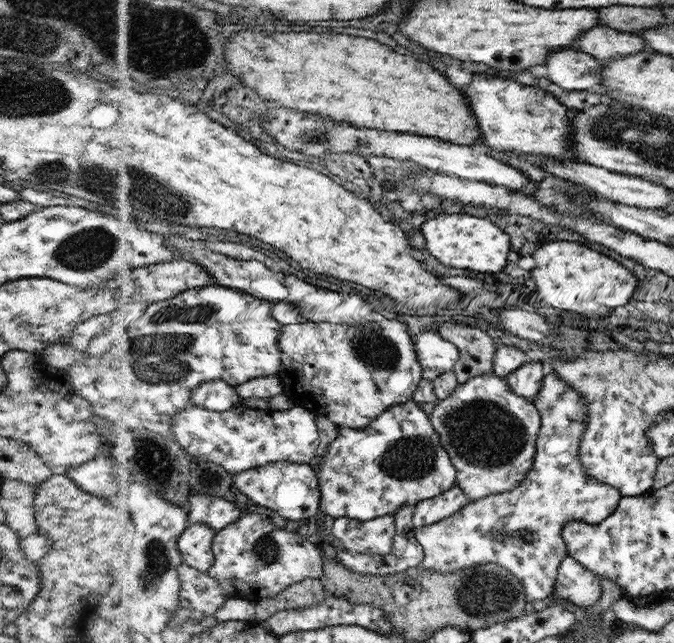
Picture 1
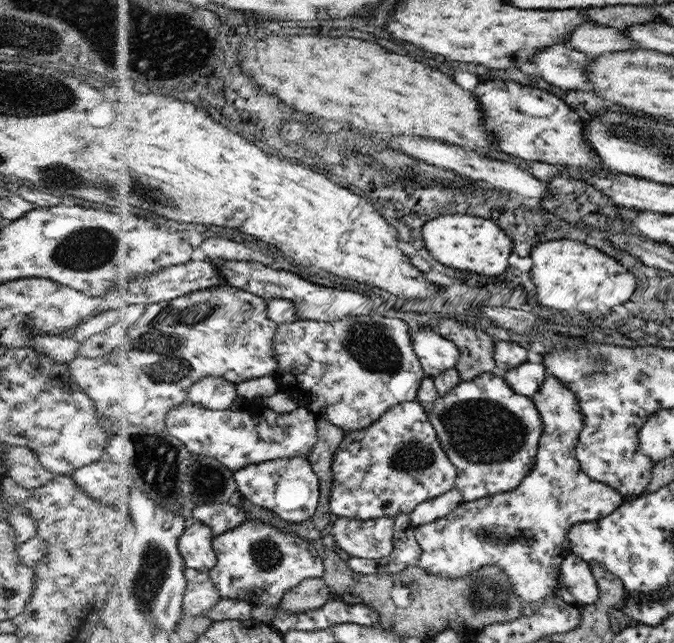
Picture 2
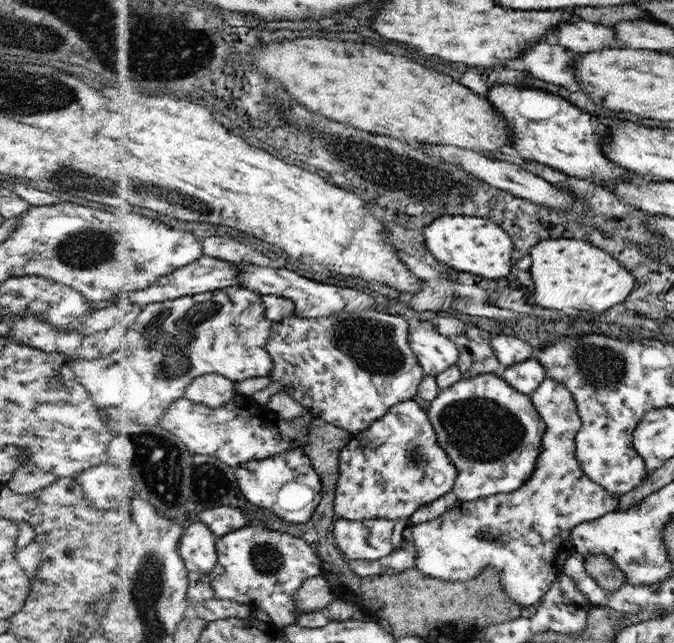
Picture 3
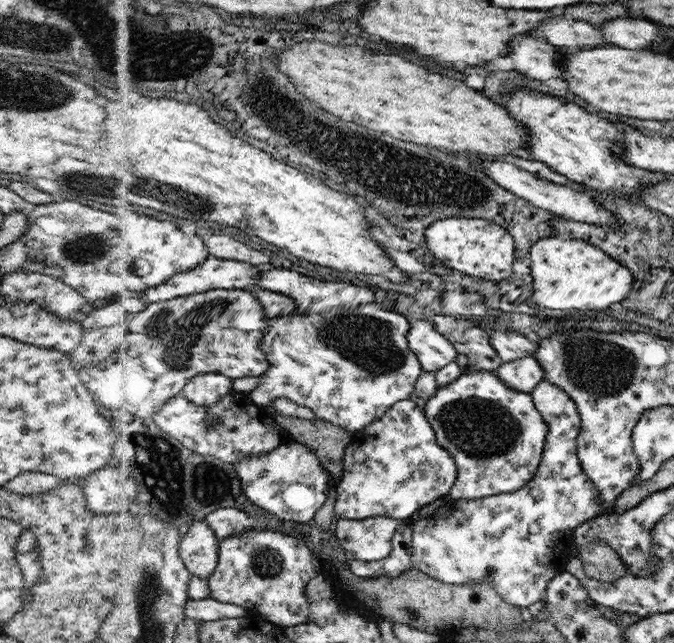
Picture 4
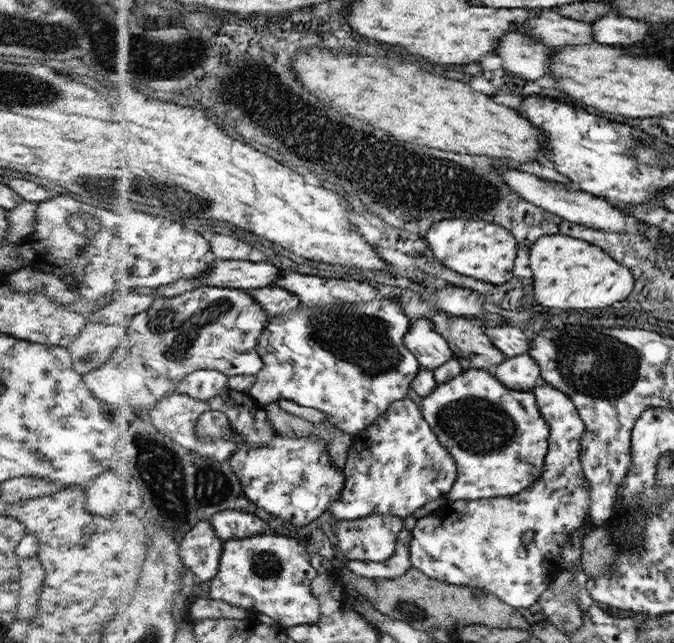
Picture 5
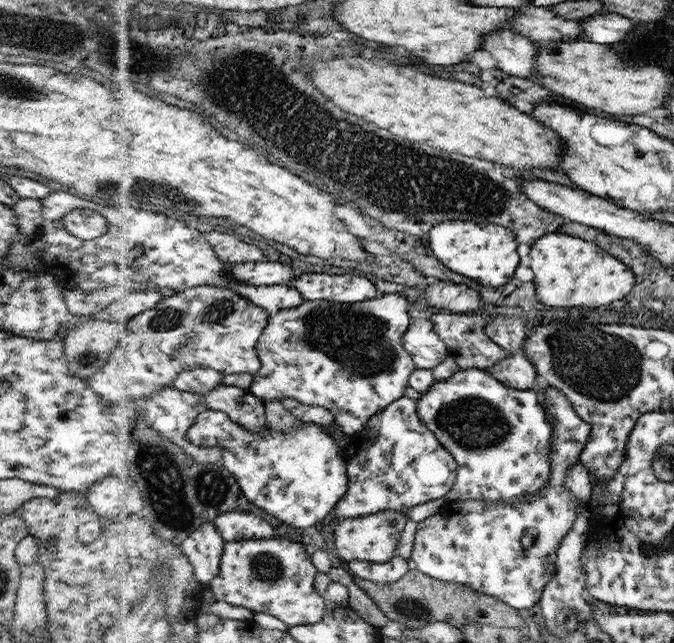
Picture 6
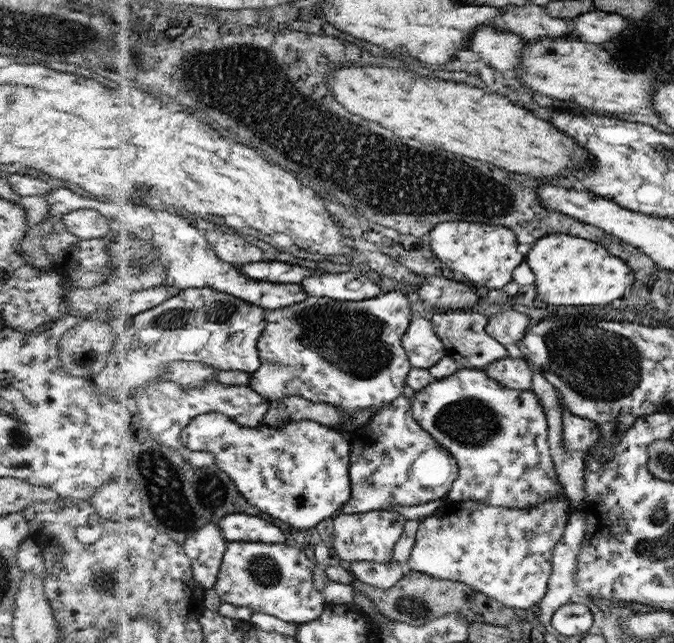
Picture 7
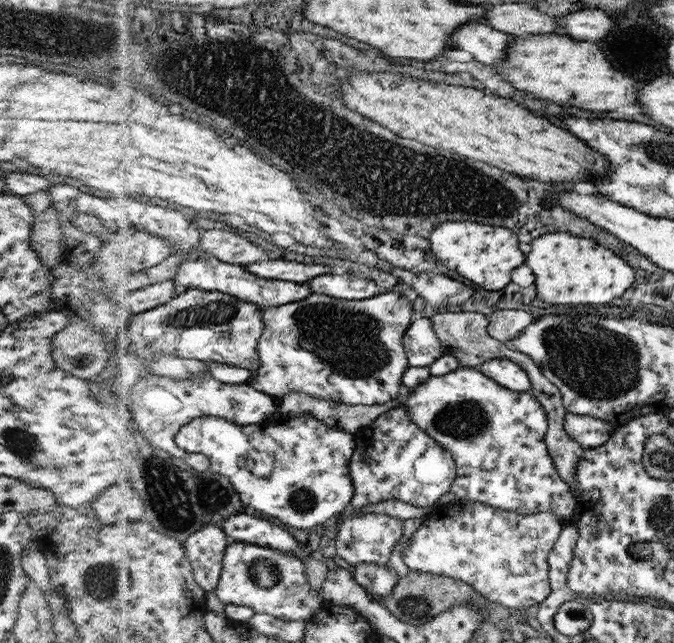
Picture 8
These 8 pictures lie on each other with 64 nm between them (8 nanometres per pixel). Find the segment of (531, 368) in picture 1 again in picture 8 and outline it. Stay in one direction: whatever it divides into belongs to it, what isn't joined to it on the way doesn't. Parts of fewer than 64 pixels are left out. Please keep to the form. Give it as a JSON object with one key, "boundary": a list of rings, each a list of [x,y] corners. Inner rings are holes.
{"boundary":[[[491,358],[480,364],[477,369],[502,388],[511,389],[513,392],[525,392],[531,387],[528,373],[512,360]]]}

